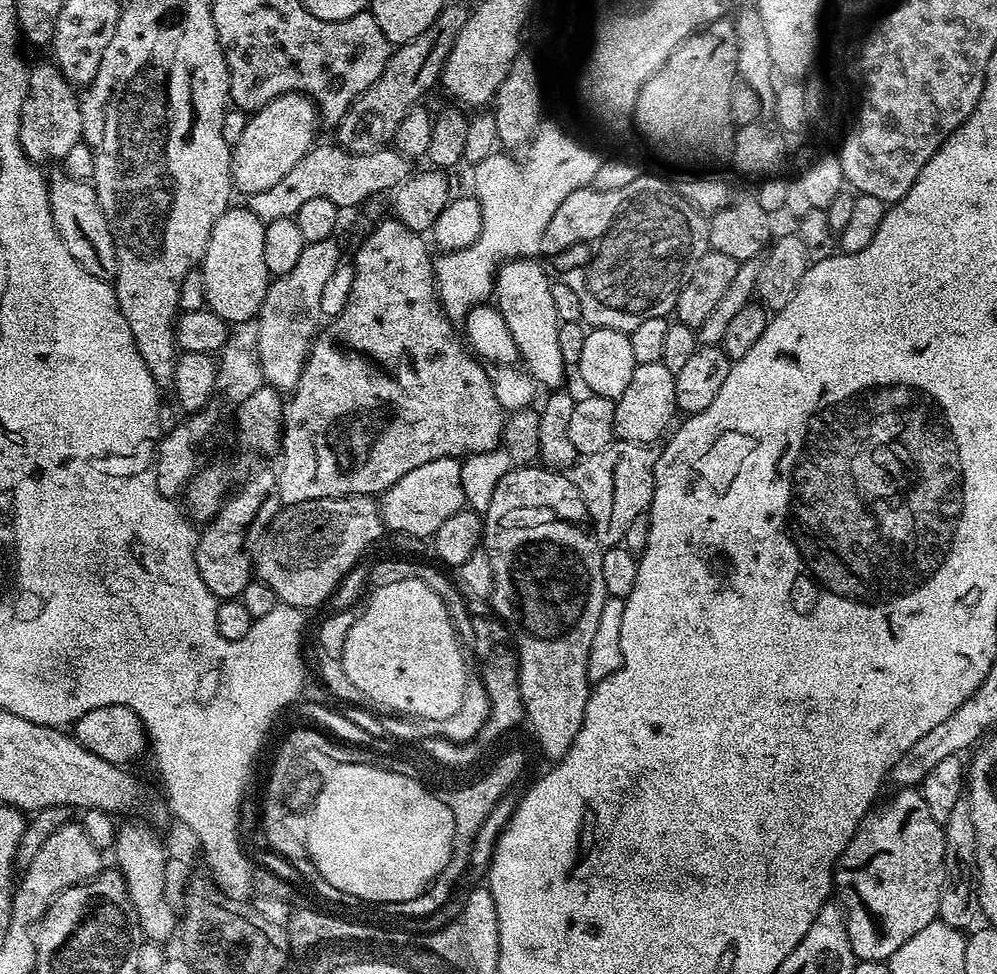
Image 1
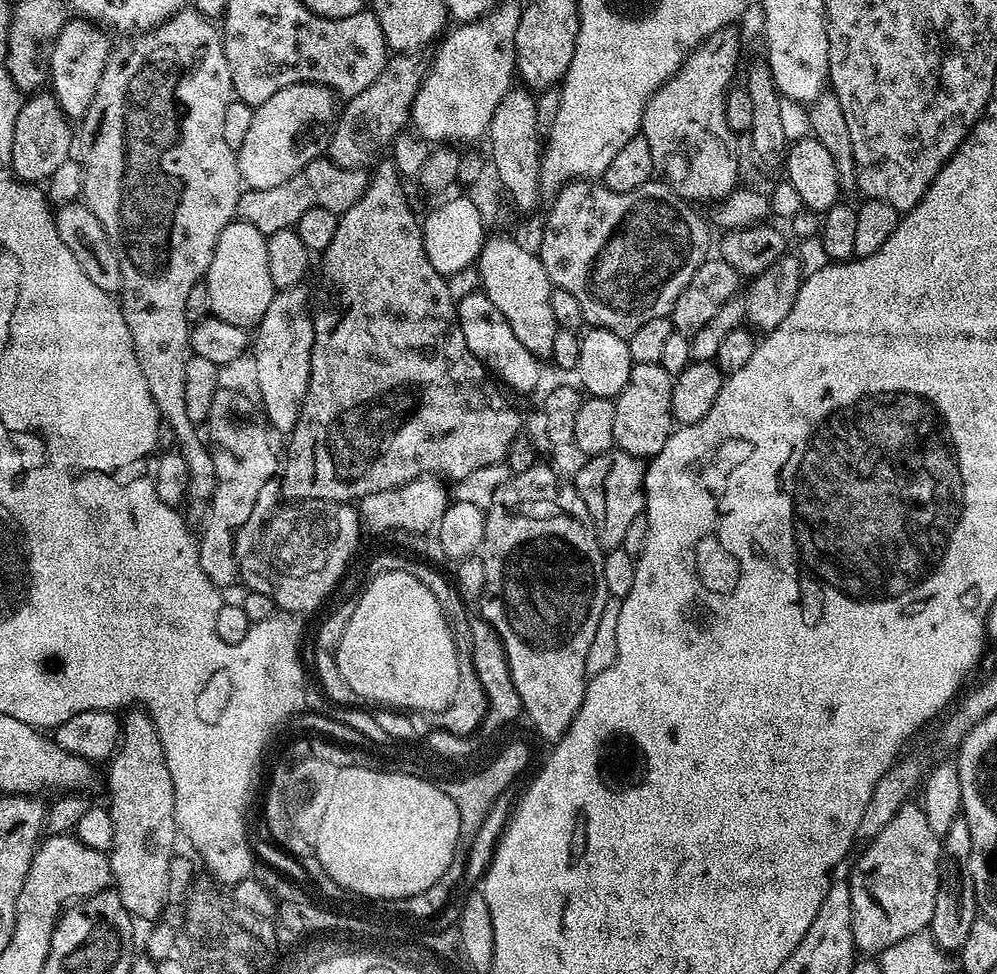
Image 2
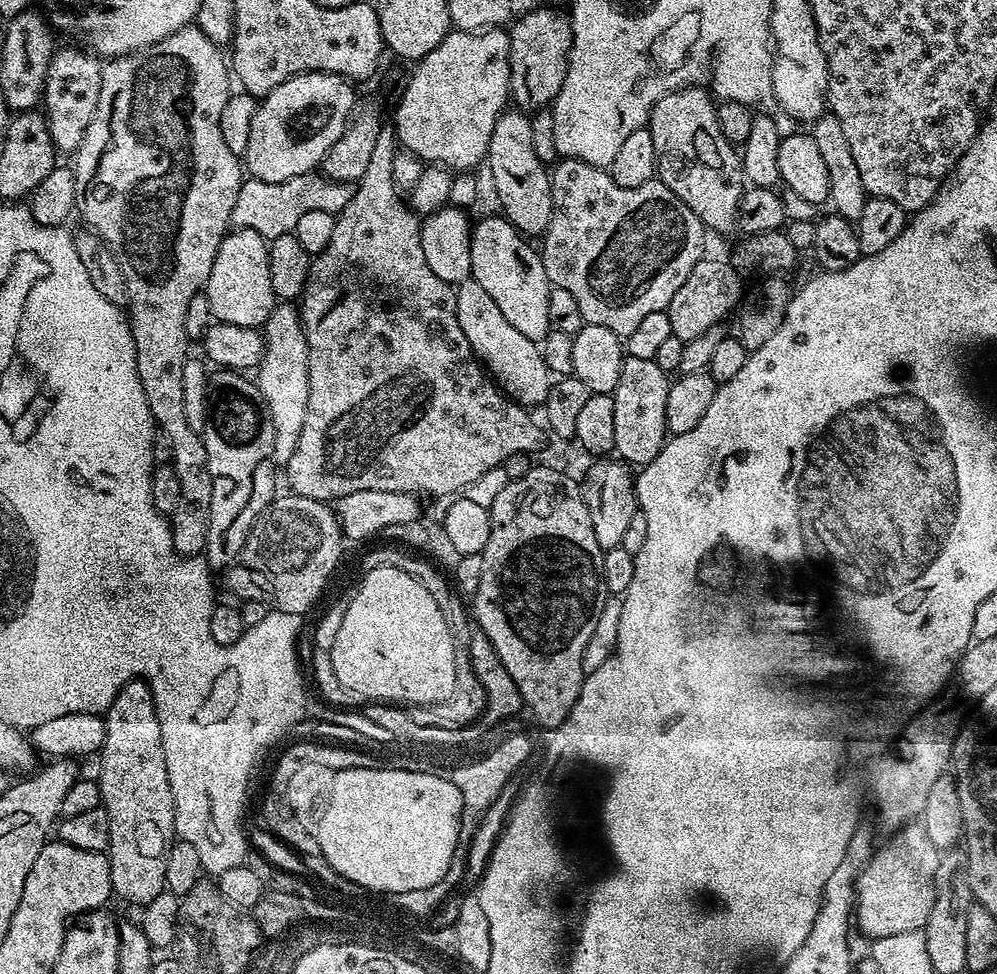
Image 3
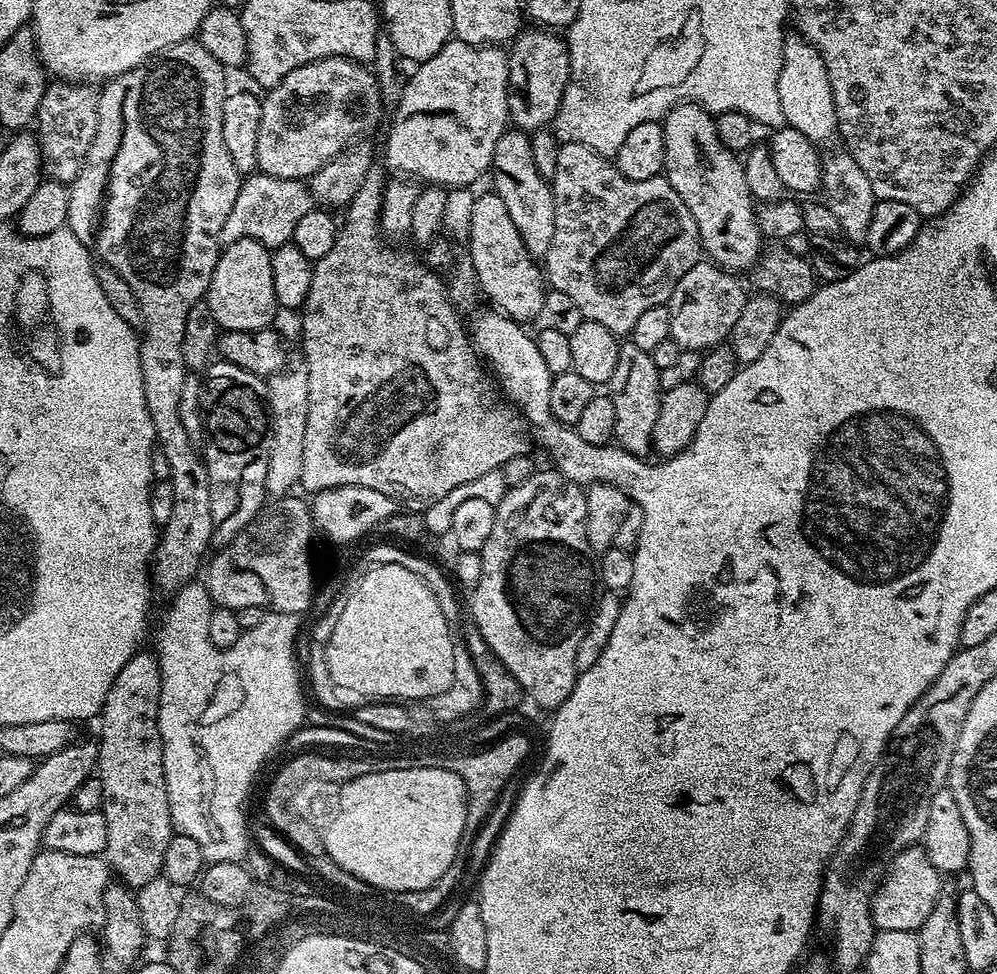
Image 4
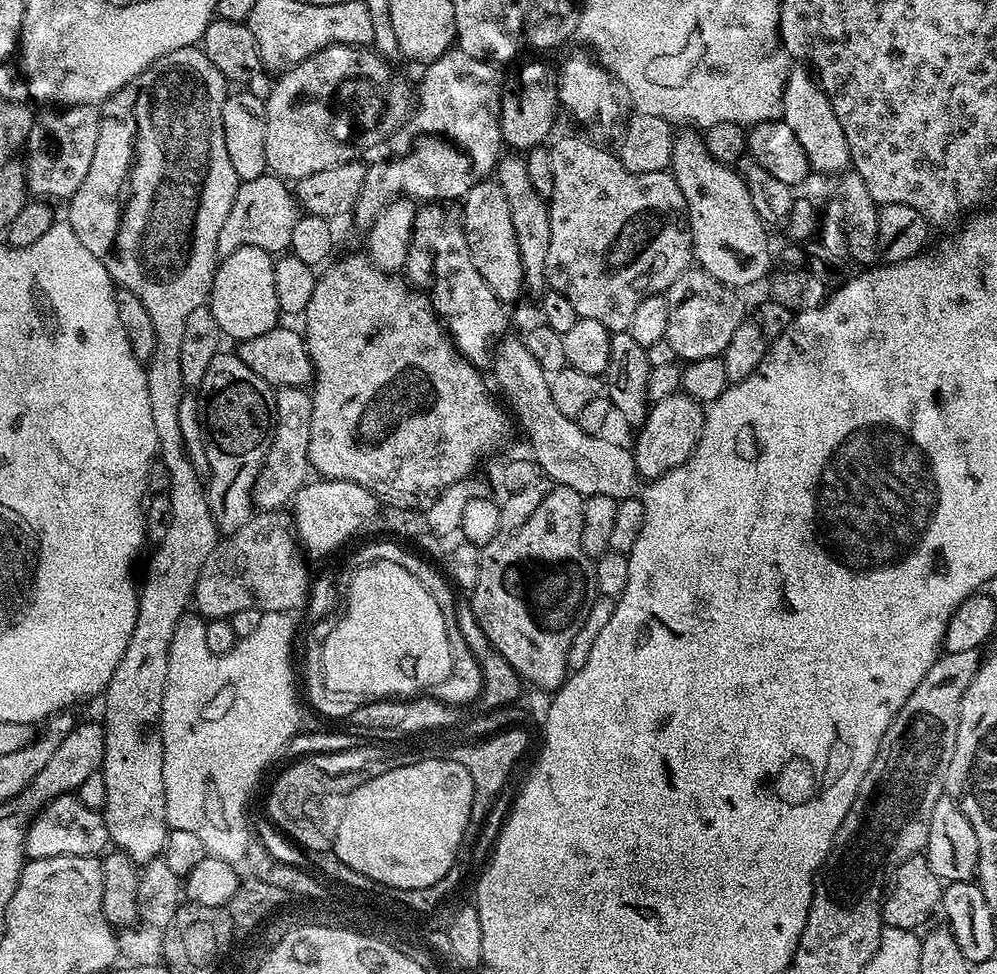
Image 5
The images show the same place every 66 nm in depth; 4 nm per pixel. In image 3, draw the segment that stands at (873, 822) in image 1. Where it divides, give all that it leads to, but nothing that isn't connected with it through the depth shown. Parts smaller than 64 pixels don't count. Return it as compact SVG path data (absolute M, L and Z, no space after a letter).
M913 822L897 831L889 844L881 843L856 880L854 924L869 941L890 934L918 932L926 926L936 901L936 875L941 849L926 838L926 830Z

